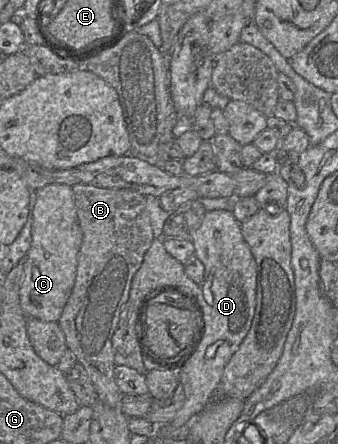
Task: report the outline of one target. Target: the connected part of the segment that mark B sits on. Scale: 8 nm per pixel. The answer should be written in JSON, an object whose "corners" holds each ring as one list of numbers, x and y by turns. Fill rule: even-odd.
{"corners":[[90,183,72,185,72,190,83,237,75,283,57,323,65,335,67,348,86,369,98,399,122,409,124,394,114,379,112,336,128,301,132,279,155,238,146,196,130,189,103,188]]}

